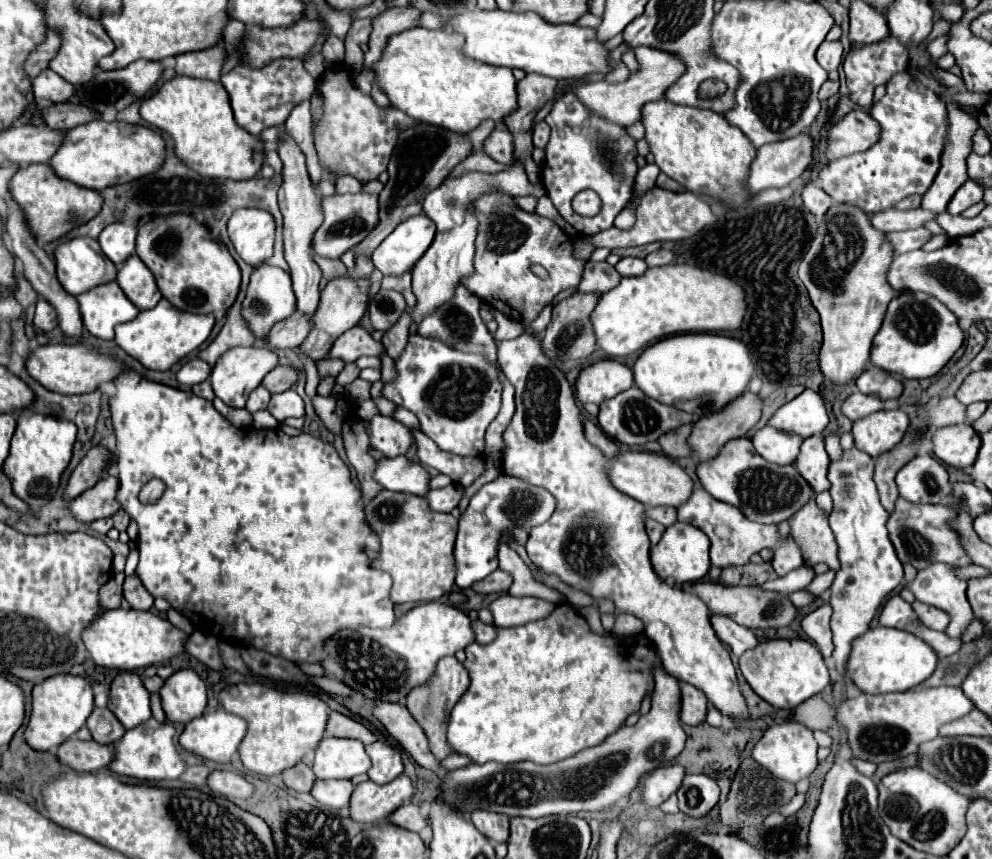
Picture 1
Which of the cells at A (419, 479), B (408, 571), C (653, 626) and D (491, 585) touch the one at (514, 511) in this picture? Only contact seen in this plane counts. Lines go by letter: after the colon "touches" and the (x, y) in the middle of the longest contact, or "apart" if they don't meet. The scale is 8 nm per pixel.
A: apart
B: touches (453, 554)
C: touches (539, 487)
D: touches (484, 577)

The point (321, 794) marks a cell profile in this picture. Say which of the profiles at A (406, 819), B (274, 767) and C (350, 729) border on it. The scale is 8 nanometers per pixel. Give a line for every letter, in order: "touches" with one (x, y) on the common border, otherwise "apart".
A: apart
B: apart
C: apart

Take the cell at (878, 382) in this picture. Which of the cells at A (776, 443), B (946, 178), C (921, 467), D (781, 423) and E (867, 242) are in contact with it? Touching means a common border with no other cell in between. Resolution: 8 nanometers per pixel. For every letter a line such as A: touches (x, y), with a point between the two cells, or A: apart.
A: apart
B: apart
C: apart
D: apart
E: touches (861, 372)

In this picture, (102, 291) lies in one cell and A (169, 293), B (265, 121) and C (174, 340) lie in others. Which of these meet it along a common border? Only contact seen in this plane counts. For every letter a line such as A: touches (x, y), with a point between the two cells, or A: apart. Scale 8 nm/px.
A: apart
B: apart
C: touches (122, 323)

